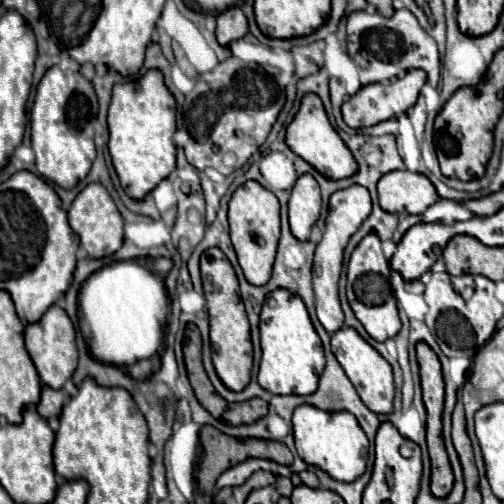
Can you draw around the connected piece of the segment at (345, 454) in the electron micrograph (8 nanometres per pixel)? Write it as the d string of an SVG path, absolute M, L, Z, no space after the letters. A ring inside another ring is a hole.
M302 405L294 411L292 424L296 451L304 463L322 469L332 479L344 481L344 483L352 483L364 473L369 441L352 413L346 413L346 411L326 413L316 407Z

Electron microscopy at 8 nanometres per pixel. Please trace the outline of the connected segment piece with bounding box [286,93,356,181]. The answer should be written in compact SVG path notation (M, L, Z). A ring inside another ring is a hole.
M310 93L302 99L302 107L300 107L298 115L292 119L292 123L286 129L286 141L296 155L300 155L306 163L310 163L326 179L336 181L336 179L346 179L348 175L356 173L356 159L354 159L352 151L348 151L344 141L336 133L336 129L330 125L326 109L324 109L320 97L314 93Z

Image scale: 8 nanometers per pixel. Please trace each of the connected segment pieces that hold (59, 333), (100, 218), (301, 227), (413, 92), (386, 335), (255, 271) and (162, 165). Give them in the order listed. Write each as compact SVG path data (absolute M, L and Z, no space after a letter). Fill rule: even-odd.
M52 305L40 321L36 323L28 323L24 329L24 337L26 337L26 349L38 369L38 375L42 379L44 385L52 387L52 389L62 389L62 385L66 383L66 379L72 377L76 365L78 365L78 349L76 349L76 331L74 325L70 321L70 317L66 315L66 311L58 305Z
M90 183L78 193L78 197L74 199L74 203L68 209L68 221L70 221L70 227L74 229L74 233L80 237L82 249L92 259L100 259L122 247L124 221L122 221L120 211L116 209L116 203L112 201L110 193L106 191L106 187L102 183Z
M300 175L290 197L290 229L300 241L310 241L310 231L320 217L320 187L312 175Z
M414 69L410 71L404 79L398 79L394 83L372 83L372 85L366 85L362 87L356 95L350 97L350 101L346 101L342 105L342 117L346 121L348 127L354 127L354 129L360 129L360 127L372 127L380 121L388 121L388 119L394 119L394 117L400 117L402 113L406 113L410 107L416 105L416 99L418 99L418 93L422 89L422 85L426 83L426 75L424 71L420 69Z
M370 233L366 235L360 245L354 249L350 263L348 263L348 299L350 299L350 307L356 315L356 319L364 325L366 333L374 339L374 341L386 341L398 335L400 331L400 317L398 317L398 307L396 307L396 297L394 291L390 287L390 265L388 259L382 253L380 247L380 239Z
M246 181L242 187L234 191L230 199L228 219L232 245L236 249L246 281L252 285L266 285L272 275L272 265L280 239L280 203L276 195L256 181Z
M148 69L146 75L134 83L114 85L108 127L108 149L120 183L132 199L142 199L176 167L176 145L172 141L176 131L176 99L168 91L164 75L158 69Z

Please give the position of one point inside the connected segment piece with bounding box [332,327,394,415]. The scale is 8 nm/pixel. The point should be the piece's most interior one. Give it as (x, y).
(369, 372)

